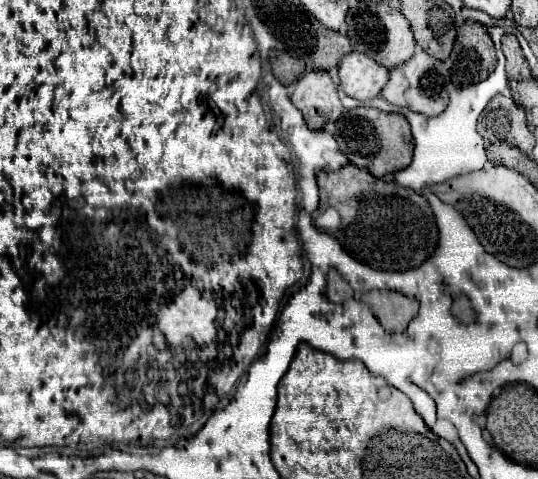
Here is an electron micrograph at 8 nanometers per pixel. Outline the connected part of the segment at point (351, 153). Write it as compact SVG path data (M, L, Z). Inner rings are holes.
M376 108L346 110L340 122L336 122L336 132L340 150L348 156L348 160L358 168L370 170L370 174L376 178L384 178L386 174L394 174L396 170L404 170L408 162L412 162L414 138L408 120L402 114L388 114Z

